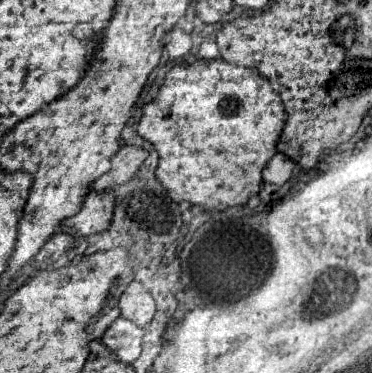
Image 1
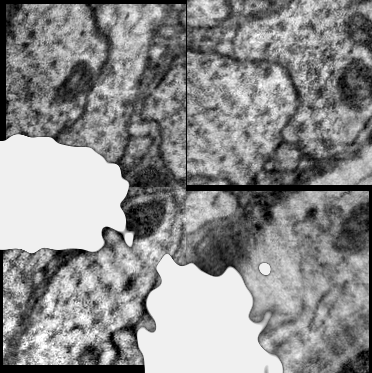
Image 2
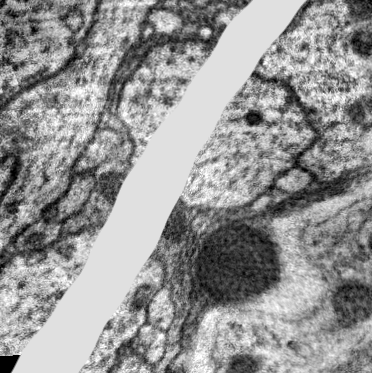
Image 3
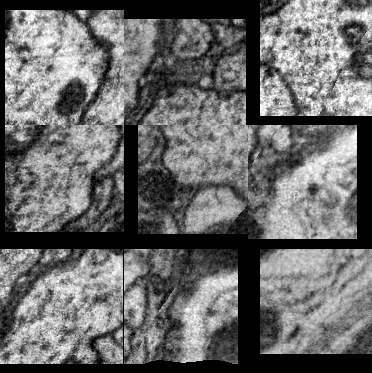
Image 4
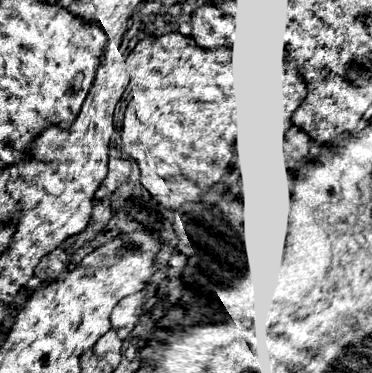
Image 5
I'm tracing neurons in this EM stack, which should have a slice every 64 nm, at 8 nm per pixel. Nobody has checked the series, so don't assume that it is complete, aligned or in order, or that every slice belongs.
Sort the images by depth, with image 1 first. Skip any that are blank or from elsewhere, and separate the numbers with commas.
1, 3, 5, 4, 2

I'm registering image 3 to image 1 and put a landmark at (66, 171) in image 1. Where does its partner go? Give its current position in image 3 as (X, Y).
(51, 152)

